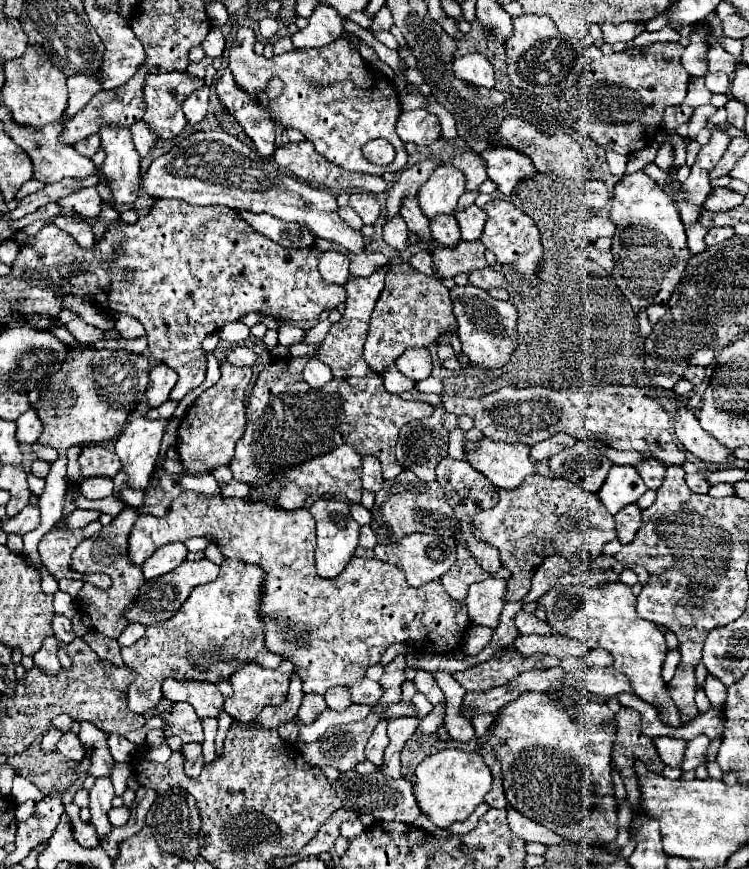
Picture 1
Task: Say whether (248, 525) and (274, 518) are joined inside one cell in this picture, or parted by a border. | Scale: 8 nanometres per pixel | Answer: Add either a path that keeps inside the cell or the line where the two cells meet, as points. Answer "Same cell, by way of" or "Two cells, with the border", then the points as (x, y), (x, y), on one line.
Same cell, by way of (262, 529)

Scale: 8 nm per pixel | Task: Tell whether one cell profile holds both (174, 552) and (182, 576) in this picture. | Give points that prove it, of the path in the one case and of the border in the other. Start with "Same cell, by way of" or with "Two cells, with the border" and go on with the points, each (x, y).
Two cells, with the border (146, 580), (151, 580), (160, 577), (165, 573), (169, 573), (169, 571), (173, 571), (173, 569), (180, 567), (181, 563), (184, 563), (187, 560)

